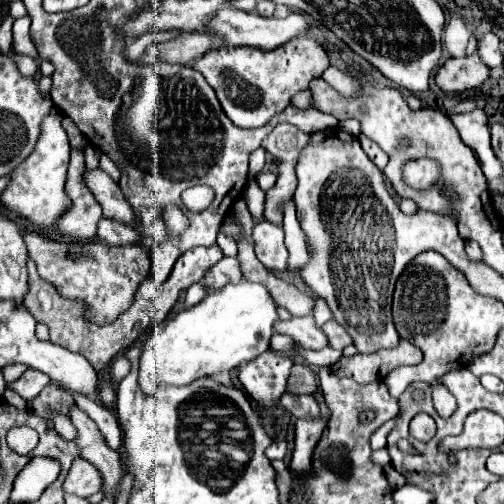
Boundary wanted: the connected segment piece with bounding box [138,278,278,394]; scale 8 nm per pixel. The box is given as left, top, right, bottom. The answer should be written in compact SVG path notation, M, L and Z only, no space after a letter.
M240 280L238 284L226 284L222 290L208 294L196 306L182 310L174 320L154 328L152 336L144 342L140 356L140 374L138 382L146 394L154 394L160 382L184 386L196 378L212 376L222 370L234 370L240 364L246 364L270 348L270 338L274 334L274 324L278 320L278 304L272 300L268 290L262 284Z

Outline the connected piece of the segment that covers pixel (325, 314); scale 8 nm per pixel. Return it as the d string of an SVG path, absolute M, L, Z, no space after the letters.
M316 298L316 308L314 308L314 320L318 326L322 326L324 322L328 322L332 318L332 314L328 312L328 304L320 298Z

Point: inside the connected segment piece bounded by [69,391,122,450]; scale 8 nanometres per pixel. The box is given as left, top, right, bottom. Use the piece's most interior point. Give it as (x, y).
(106, 421)

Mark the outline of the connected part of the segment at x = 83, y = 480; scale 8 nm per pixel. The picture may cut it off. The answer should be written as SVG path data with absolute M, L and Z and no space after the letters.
M76 458L64 480L64 492L80 496L80 498L90 498L100 488L102 488L102 478L98 470L90 462Z

